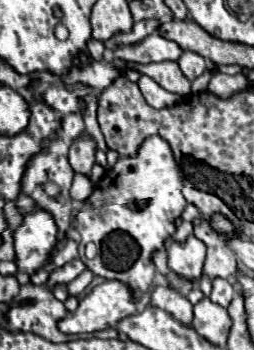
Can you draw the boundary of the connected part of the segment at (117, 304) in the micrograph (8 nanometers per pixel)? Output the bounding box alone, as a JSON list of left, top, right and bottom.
[57,282,137,334]

